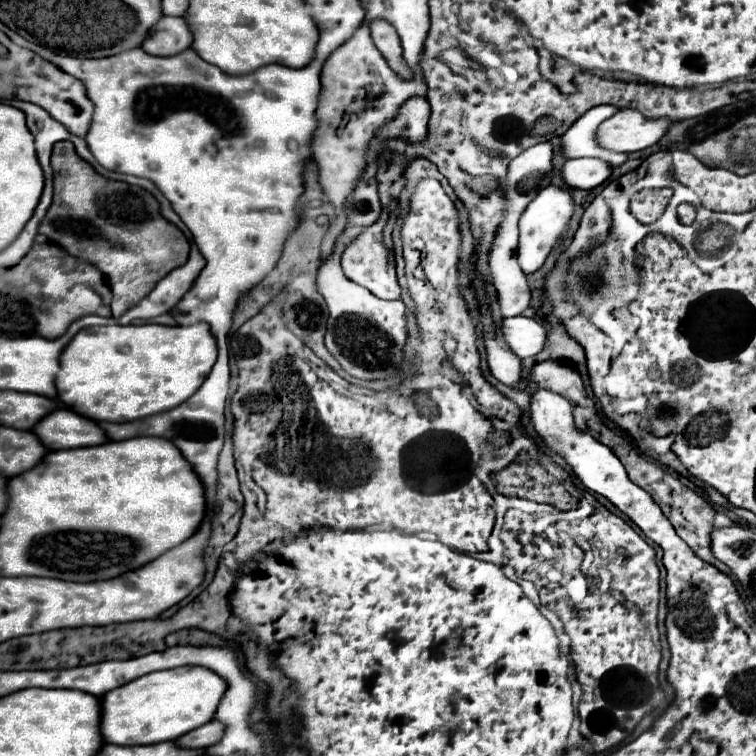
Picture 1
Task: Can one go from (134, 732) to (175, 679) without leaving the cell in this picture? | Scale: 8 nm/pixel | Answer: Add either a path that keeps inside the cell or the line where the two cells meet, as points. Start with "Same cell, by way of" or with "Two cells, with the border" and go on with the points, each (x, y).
Same cell, by way of (134, 721)

